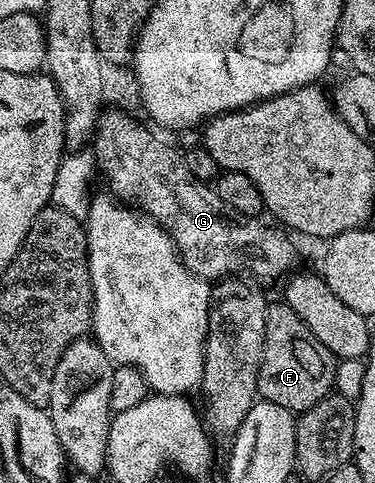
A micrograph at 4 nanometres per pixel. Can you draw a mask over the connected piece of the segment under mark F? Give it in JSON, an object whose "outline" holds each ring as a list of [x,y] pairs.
{"outline":[[[284,303],[267,304],[266,338],[262,362],[258,368],[258,397],[276,403],[289,413],[301,415],[308,412],[320,399],[330,396],[335,388],[334,376],[339,362],[334,353],[308,331],[304,319]]]}

